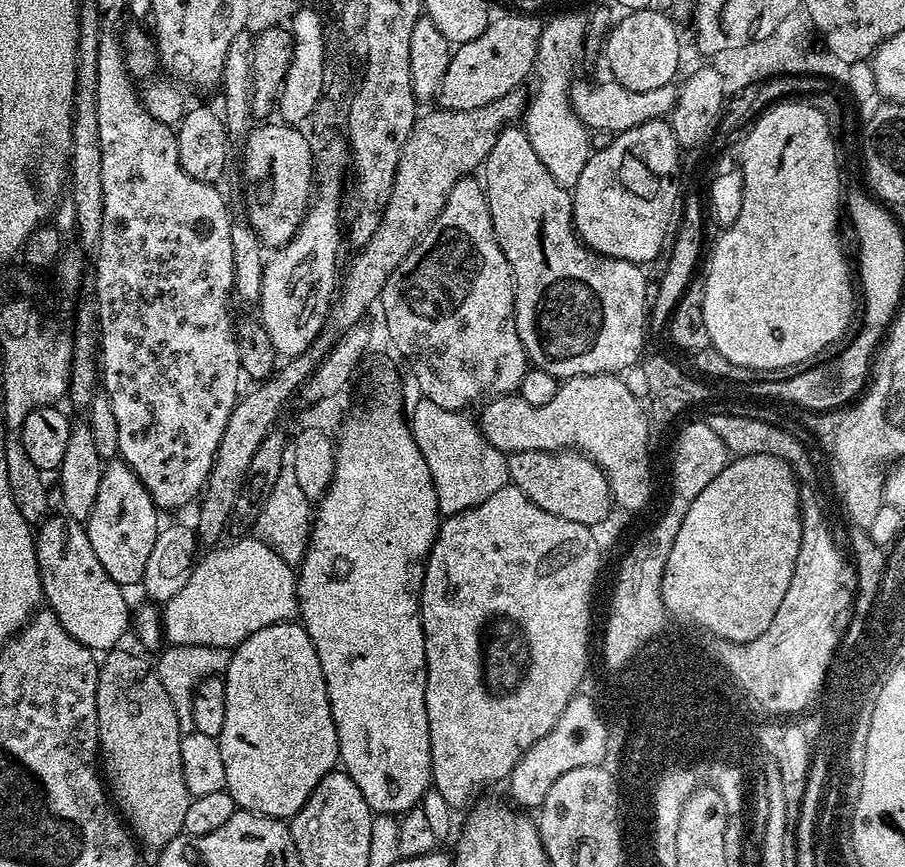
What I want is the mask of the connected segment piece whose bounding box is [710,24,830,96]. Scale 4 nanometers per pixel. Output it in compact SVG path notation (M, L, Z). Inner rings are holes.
M787 24L779 27L769 38L737 49L716 51L710 62L722 75L724 94L729 96L741 92L748 85L776 75L827 75L828 51L822 46L816 48L807 35L809 29L805 28Z

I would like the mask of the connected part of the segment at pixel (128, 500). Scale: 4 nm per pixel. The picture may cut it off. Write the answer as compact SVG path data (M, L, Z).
M113 458L103 465L101 482L93 508L89 510L86 521L90 546L94 546L94 554L98 554L98 562L121 586L139 585L143 578L146 560L154 547L158 523L158 509L150 498L146 486L130 470L130 466L119 458Z

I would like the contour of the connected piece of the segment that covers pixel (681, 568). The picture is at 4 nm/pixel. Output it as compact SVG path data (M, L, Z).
M741 456L733 459L723 470L690 502L690 510L686 510L686 518L682 518L682 526L678 526L678 534L674 538L674 546L670 546L670 554L666 558L666 570L662 578L661 597L664 600L664 608L669 617L677 616L684 624L697 624L708 632L713 632L713 637L732 640L738 643L745 638L756 637L760 628L768 624L772 612L776 612L776 604L780 602L780 596L784 596L784 584L790 584L788 572L792 572L792 565L798 560L796 557L796 540L801 540L801 524L796 524L796 494L799 490L795 472L792 465L780 459L779 456Z

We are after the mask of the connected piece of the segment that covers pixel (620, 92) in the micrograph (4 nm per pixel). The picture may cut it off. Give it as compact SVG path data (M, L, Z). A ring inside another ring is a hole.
M605 78L601 84L592 80L577 79L568 89L568 100L572 109L578 114L585 128L589 130L606 130L610 133L625 132L634 126L640 126L647 120L662 120L671 113L676 104L675 83L658 86L658 90L626 90L626 86L616 83L611 78Z

